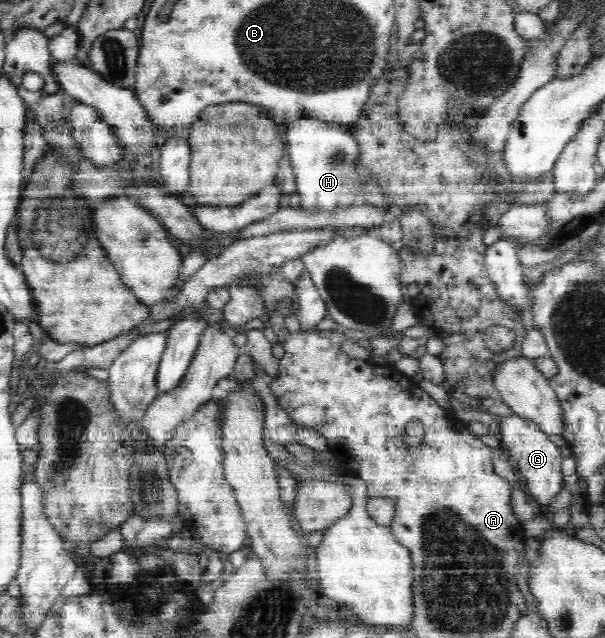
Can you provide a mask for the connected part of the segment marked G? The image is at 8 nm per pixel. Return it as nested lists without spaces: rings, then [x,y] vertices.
[[[513,414],[497,420],[501,446],[507,452],[509,460],[515,465],[524,490],[542,508],[547,508],[549,503],[555,499],[555,495],[564,488],[564,476],[561,469],[563,459],[559,447],[555,443],[551,443],[549,437],[541,432],[539,427],[521,416]]]

